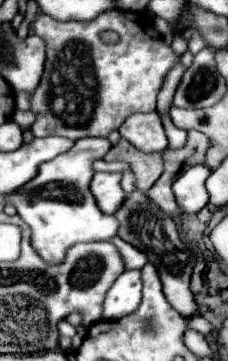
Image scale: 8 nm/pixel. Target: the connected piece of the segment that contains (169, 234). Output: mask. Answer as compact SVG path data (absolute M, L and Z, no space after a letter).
M132 191L126 195L122 207L114 213L118 219L118 237L124 239L126 243L134 245L138 251L146 253L148 261L158 269L162 289L170 305L182 315L182 317L192 317L198 313L198 305L194 303L194 297L190 293L190 273L194 267L194 257L190 249L182 243L176 223L170 215L166 215L158 205L152 203L152 199L144 191Z

